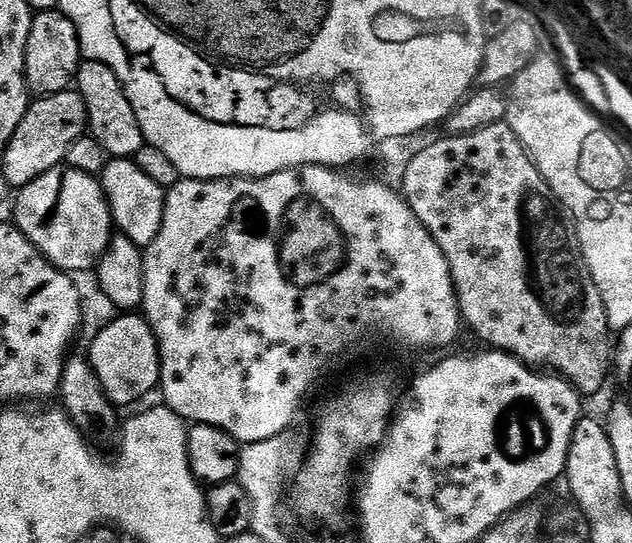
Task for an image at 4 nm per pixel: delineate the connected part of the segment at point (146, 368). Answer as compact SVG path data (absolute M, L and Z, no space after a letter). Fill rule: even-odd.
M126 312L115 318L112 324L93 335L88 351L90 366L102 385L102 391L115 407L130 406L145 394L159 389L162 377L162 362L158 359L158 341L154 338L145 317Z

